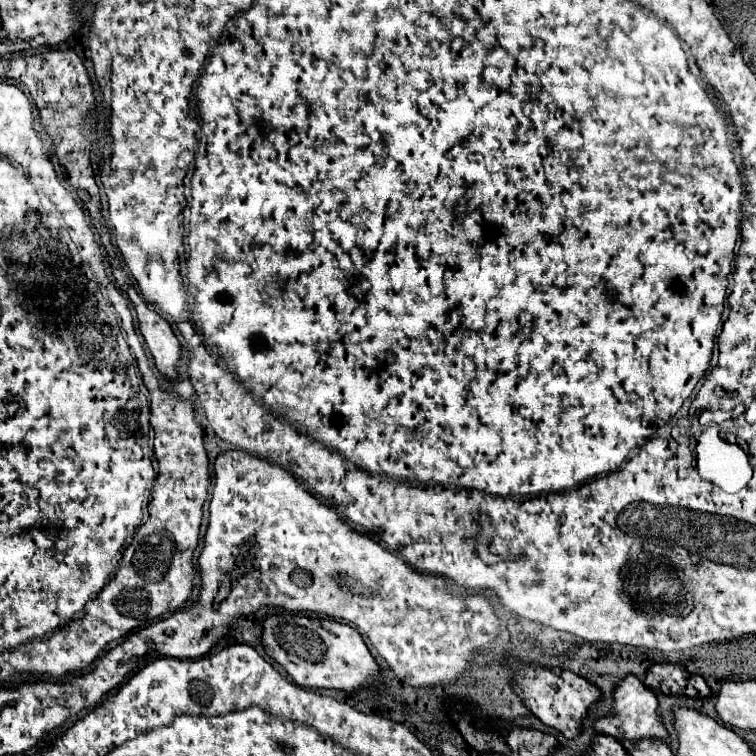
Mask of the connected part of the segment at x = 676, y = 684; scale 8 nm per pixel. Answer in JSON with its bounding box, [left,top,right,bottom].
[645,664,689,694]

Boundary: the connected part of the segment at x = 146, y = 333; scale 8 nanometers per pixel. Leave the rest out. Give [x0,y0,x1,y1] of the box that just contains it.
[127,292,181,378]

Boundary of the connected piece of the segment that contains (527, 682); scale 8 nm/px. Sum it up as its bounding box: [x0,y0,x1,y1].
[515,668,601,740]

